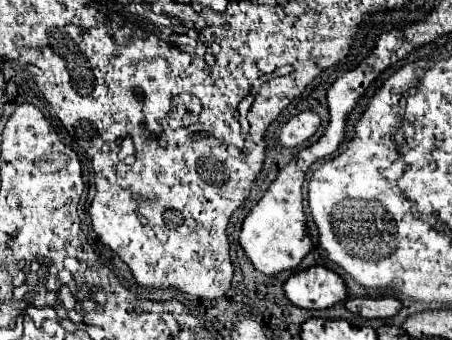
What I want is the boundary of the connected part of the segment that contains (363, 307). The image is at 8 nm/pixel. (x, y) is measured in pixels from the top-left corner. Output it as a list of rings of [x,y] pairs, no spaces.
[[[351,297],[349,301],[345,301],[345,307],[347,311],[365,319],[387,319],[397,315],[397,311],[401,309],[401,301],[395,297]]]

